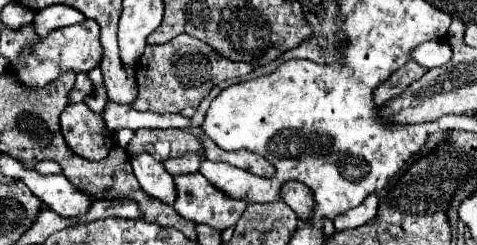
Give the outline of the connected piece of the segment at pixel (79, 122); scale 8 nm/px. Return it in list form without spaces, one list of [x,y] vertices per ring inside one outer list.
[[[86,103],[68,105],[60,117],[62,135],[68,147],[90,161],[102,161],[114,147],[114,131],[110,131],[100,115],[90,111]]]

